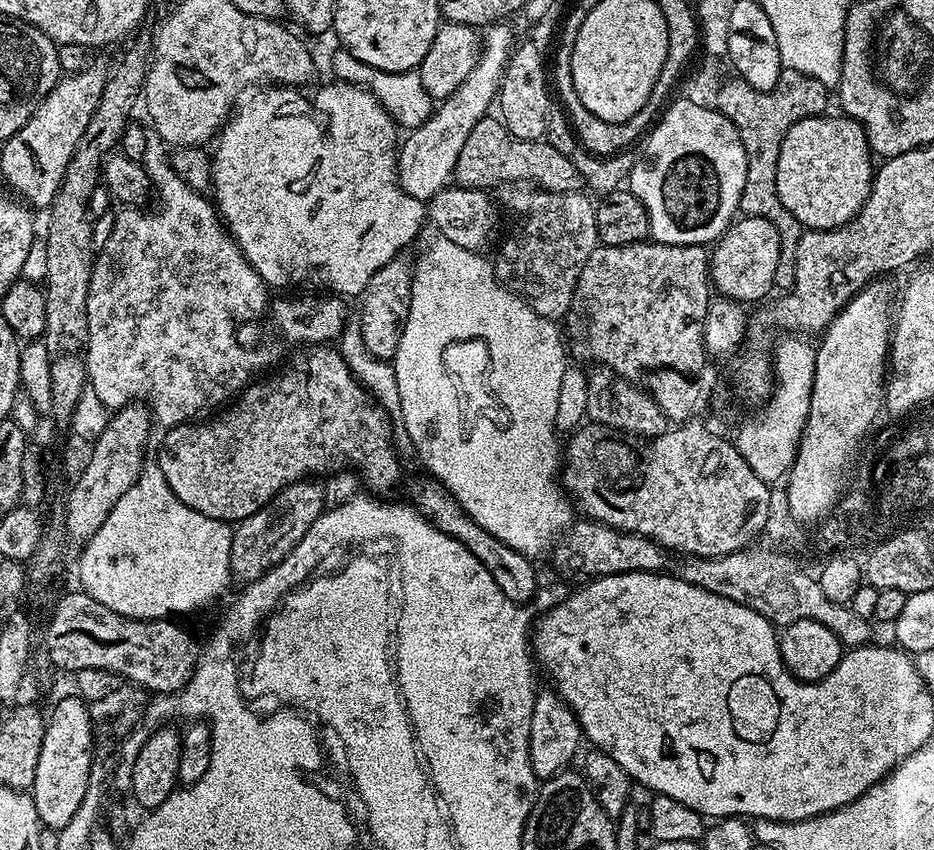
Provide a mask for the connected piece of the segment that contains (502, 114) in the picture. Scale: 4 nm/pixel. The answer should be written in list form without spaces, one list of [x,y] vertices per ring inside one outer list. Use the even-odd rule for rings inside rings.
[[[528,40],[525,44],[517,43],[511,49],[508,63],[504,67],[504,73],[500,78],[500,90],[498,93],[498,108],[500,104],[499,119],[518,138],[527,140],[545,139],[547,130],[547,110],[550,105],[548,99],[548,84],[550,88],[550,76],[544,73],[544,56],[534,41]]]

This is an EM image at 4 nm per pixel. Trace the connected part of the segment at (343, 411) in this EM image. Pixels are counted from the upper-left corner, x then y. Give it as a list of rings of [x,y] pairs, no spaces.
[[[314,344],[301,349],[285,362],[281,372],[273,371],[268,374],[273,376],[265,375],[249,384],[216,414],[221,416],[178,424],[163,433],[158,463],[170,490],[186,506],[210,518],[239,522],[262,510],[286,486],[341,466],[355,469],[363,487],[372,494],[384,494],[380,492],[390,491],[399,482],[402,464],[392,449],[392,424],[382,405],[357,380],[335,347]]]

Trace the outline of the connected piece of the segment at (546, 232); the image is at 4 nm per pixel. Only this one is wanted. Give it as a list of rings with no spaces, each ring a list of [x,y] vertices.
[[[510,184],[499,189],[498,204],[516,219],[516,229],[500,244],[500,253],[494,259],[494,275],[504,287],[526,301],[542,318],[553,322],[565,319],[572,305],[578,274],[598,247],[600,235],[596,229],[596,204],[591,195],[578,192],[547,192],[539,186]]]

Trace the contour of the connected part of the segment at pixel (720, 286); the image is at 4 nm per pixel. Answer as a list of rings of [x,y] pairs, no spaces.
[[[741,215],[729,224],[710,252],[710,284],[721,297],[745,302],[760,300],[774,288],[774,270],[778,270],[780,235],[766,218]]]

